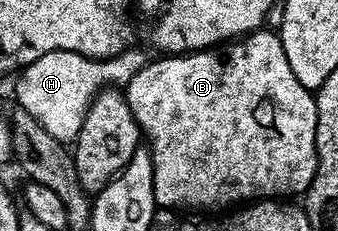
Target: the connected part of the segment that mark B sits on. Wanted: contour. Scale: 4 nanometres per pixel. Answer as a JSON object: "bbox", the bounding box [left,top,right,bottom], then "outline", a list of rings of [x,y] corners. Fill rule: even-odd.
{"bbox":[124,27,318,211],"outline":[[[263,27],[255,32],[247,33],[246,36],[237,38],[229,43],[223,44],[221,47],[212,49],[202,49],[198,53],[183,53],[181,55],[162,55],[154,61],[147,60],[146,66],[140,71],[136,71],[136,75],[132,75],[132,79],[124,87],[126,102],[132,111],[132,115],[136,119],[138,128],[141,129],[143,138],[148,142],[148,148],[152,155],[152,163],[154,164],[154,204],[155,206],[171,211],[194,211],[190,209],[222,209],[218,211],[226,211],[231,207],[237,206],[239,203],[253,203],[259,199],[294,199],[294,196],[305,194],[306,189],[312,183],[312,179],[318,170],[318,152],[316,151],[316,123],[318,122],[318,102],[315,94],[311,90],[304,87],[304,83],[300,83],[300,79],[296,79],[296,75],[292,75],[292,67],[288,63],[288,55],[284,55],[284,47],[282,46],[282,38],[277,32],[271,31],[269,28]]]}

